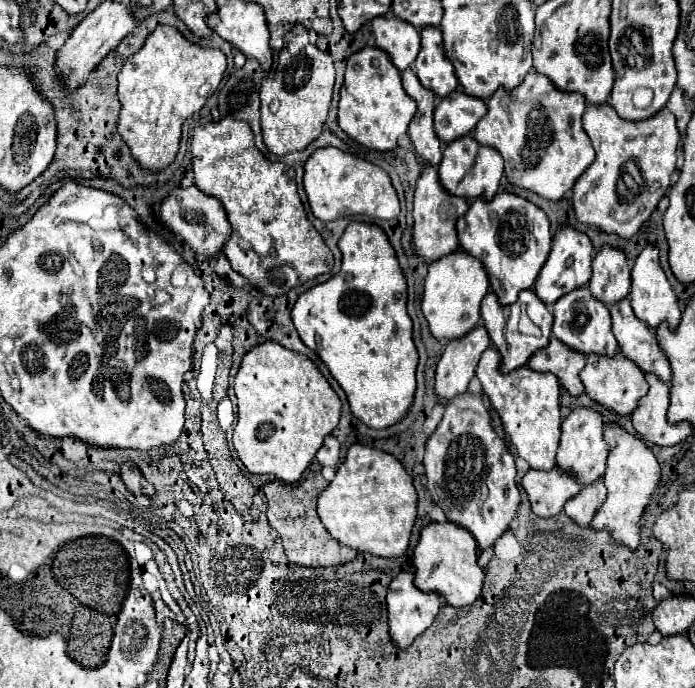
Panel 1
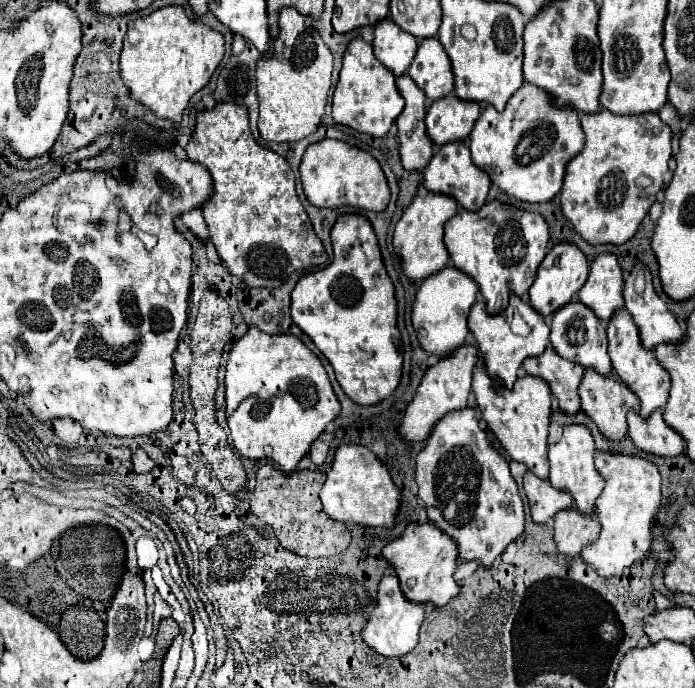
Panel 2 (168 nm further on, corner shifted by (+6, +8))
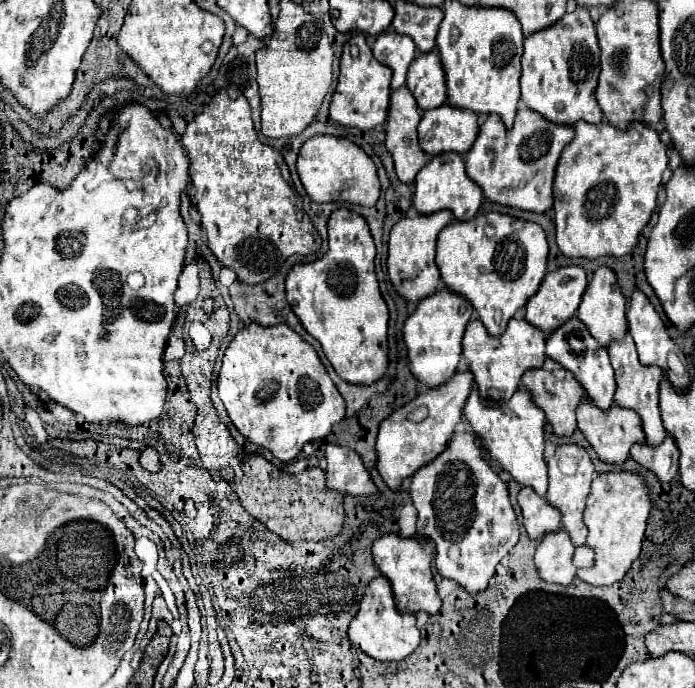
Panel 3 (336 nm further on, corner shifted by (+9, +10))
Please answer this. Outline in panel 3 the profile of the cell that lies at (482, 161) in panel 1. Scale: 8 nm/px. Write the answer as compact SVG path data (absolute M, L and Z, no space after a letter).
M456 152L436 154L416 176L416 190L414 190L414 206L418 212L438 212L448 208L454 212L456 220L472 220L478 214L482 200L482 190L472 182L464 170L464 160Z

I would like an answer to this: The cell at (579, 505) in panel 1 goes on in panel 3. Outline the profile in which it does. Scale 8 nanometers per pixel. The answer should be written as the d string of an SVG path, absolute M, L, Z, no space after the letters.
M564 530L548 532L536 548L534 556L540 578L556 584L570 584L578 568L588 568L594 562L594 550L586 544L576 546Z

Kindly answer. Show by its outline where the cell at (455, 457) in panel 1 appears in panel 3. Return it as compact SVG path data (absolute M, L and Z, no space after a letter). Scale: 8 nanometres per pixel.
M454 432L448 450L412 476L410 496L418 510L418 536L432 538L436 544L436 570L444 578L456 580L470 594L482 592L498 562L516 546L520 526L510 504L508 484L482 458L476 436Z

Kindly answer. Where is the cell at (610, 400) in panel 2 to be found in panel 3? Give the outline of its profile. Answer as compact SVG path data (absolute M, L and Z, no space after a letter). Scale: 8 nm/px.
M584 398L584 402L576 410L576 416L578 416L578 428L584 432L586 440L592 444L598 458L604 462L624 462L628 458L630 446L634 442L644 442L642 422L640 416L634 414L634 410L620 408L618 404L614 404L608 410L600 410L594 402Z

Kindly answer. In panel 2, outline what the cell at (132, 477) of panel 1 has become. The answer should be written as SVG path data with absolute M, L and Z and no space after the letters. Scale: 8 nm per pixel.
M137 450L135 454L133 454L133 468L135 468L135 472L137 474L145 474L145 472L151 472L153 470L153 466L155 466L155 462L147 456L147 452L145 450Z

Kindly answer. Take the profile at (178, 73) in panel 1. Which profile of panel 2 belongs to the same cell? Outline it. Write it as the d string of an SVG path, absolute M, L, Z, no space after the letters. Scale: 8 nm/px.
M163 6L131 22L121 50L121 78L137 102L147 104L159 118L181 122L189 98L217 70L223 58L223 44L221 32L191 20L183 6Z

